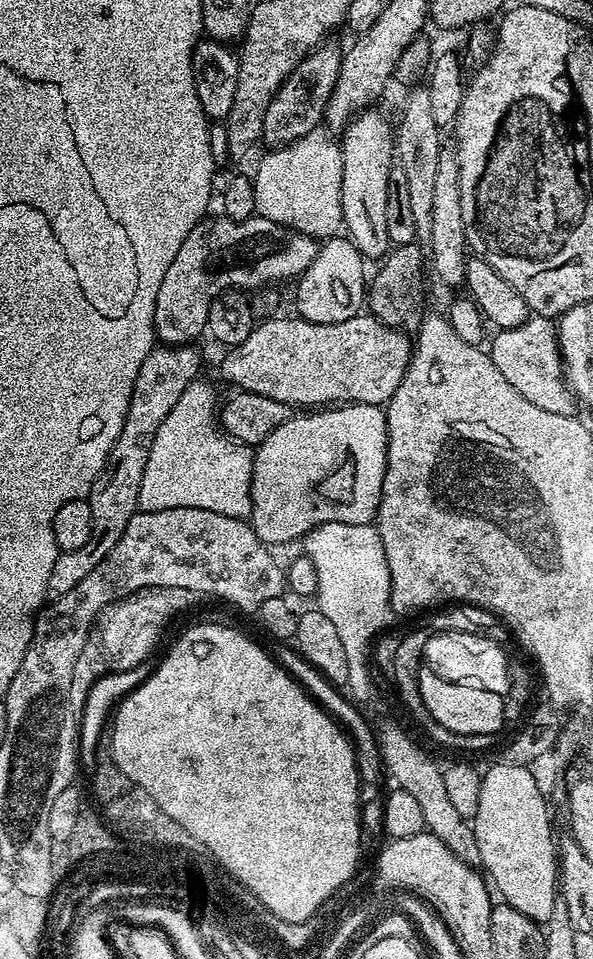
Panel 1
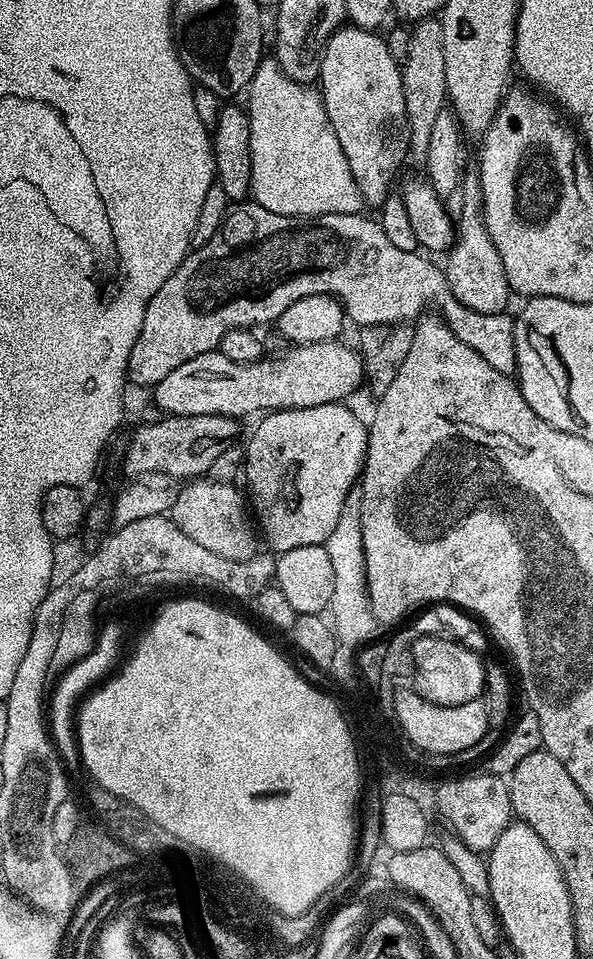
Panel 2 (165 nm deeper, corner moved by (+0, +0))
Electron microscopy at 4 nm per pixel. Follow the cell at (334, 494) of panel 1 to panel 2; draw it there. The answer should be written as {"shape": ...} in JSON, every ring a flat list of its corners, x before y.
{"shape":[[341,402,309,408,282,408,259,417,260,425,253,430,244,456,242,452,242,464,244,460,244,476,248,479,247,495,255,523,262,533,263,543,265,540,273,548,273,553,294,550,298,546,324,544,330,530,338,526,338,514,342,514,349,492,357,487,368,453,365,421,360,421,348,406]]}

